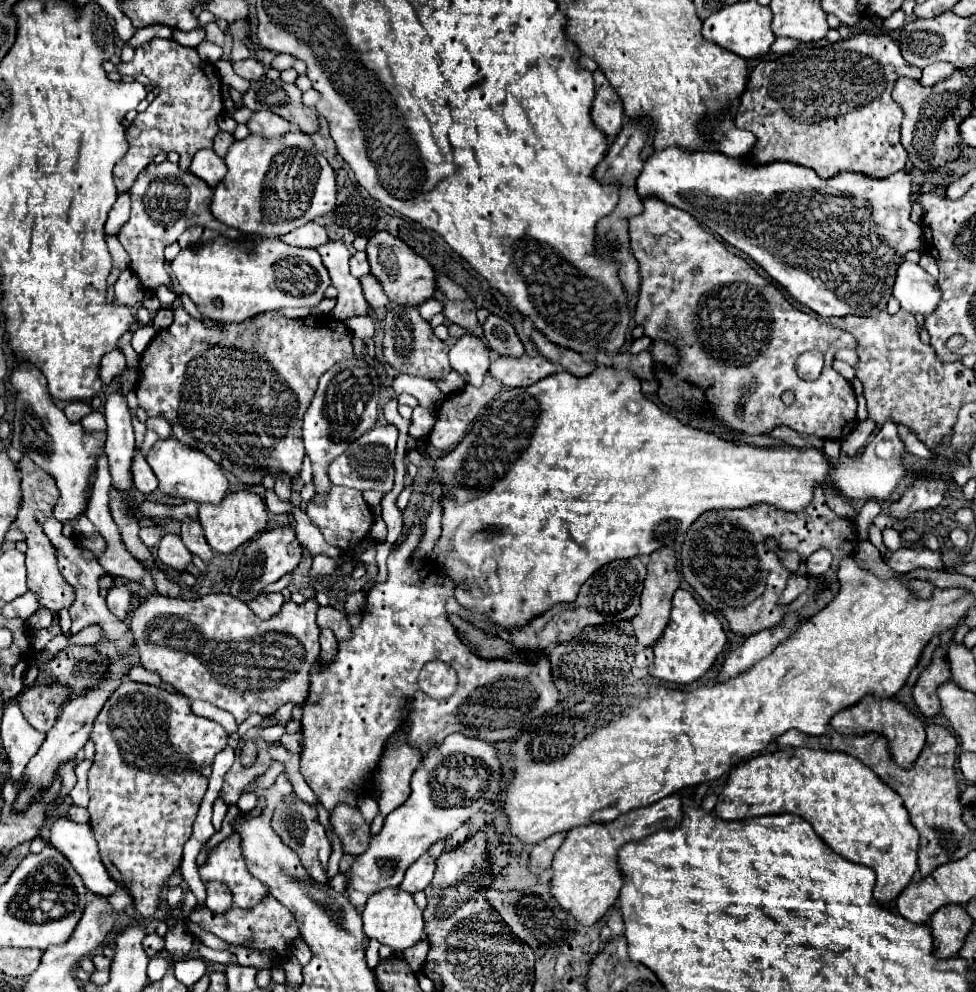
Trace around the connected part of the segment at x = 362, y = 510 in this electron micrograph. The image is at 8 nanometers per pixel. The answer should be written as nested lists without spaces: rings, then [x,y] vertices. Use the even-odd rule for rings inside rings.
[[[332,486],[330,500],[326,500],[326,504],[318,506],[318,504],[314,504],[314,500],[310,500],[306,506],[306,514],[320,528],[324,540],[328,544],[340,548],[342,552],[350,552],[362,540],[366,540],[366,536],[374,524],[374,514],[372,514],[370,506],[364,502],[362,492],[356,492],[356,490],[344,488],[344,486]]]

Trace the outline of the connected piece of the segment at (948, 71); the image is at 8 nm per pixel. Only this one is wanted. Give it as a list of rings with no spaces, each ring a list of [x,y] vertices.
[[[940,62],[940,64],[930,64],[922,70],[922,78],[920,78],[920,84],[922,86],[934,86],[946,78],[950,78],[952,74],[956,72],[956,68],[948,62]]]

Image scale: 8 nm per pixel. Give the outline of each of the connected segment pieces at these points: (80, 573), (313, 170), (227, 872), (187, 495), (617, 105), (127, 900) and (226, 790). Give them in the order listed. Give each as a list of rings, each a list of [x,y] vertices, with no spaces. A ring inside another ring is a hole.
[[[38,516],[38,522],[42,524],[46,536],[50,536],[54,548],[56,548],[56,556],[58,556],[58,564],[60,564],[60,572],[64,578],[68,578],[68,584],[72,584],[76,588],[76,600],[70,606],[70,616],[72,616],[72,628],[70,628],[70,639],[73,635],[78,634],[84,626],[88,624],[100,624],[104,634],[108,636],[108,640],[114,644],[114,648],[122,654],[122,652],[130,652],[132,650],[132,638],[130,638],[130,628],[124,620],[120,620],[118,616],[114,616],[108,610],[106,600],[98,594],[98,578],[104,574],[102,566],[98,564],[98,560],[94,558],[94,554],[90,550],[86,550],[80,540],[64,536],[62,534],[62,524],[56,518],[44,518]]]
[[[288,132],[272,140],[256,134],[236,140],[224,162],[228,174],[214,188],[210,210],[216,220],[246,236],[280,238],[302,224],[326,216],[336,206],[334,170],[302,132]]]
[[[232,832],[208,852],[206,862],[198,866],[198,874],[204,884],[222,882],[228,886],[234,896],[234,904],[240,908],[254,908],[264,896],[268,896],[268,886],[254,878],[244,866],[238,832]]]
[[[168,438],[168,440],[158,440],[154,444],[154,448],[148,454],[148,464],[154,470],[156,478],[158,478],[158,490],[174,496],[174,498],[182,498],[182,500],[192,500],[198,504],[220,504],[226,498],[228,492],[228,478],[224,476],[222,468],[210,460],[208,456],[204,456],[202,452],[196,452],[184,444],[180,444],[176,438]]]
[[[594,70],[594,86],[596,86],[596,96],[592,100],[592,114],[590,114],[592,122],[604,134],[616,136],[624,120],[622,102],[600,70]]]
[[[119,885],[115,893],[108,897],[108,902],[112,906],[113,910],[120,914],[133,903],[133,899],[128,890]]]
[[[250,728],[242,738],[240,738],[240,746],[236,750],[236,762],[234,766],[228,770],[228,774],[224,776],[224,786],[222,786],[222,792],[220,796],[224,796],[226,804],[236,804],[244,786],[248,782],[252,782],[256,776],[260,776],[262,772],[266,772],[266,768],[270,766],[270,754],[268,754],[268,744],[258,736],[258,728]],[[246,740],[254,740],[254,744],[258,746],[258,758],[254,760],[254,764],[250,766],[244,766],[242,764],[242,746]]]

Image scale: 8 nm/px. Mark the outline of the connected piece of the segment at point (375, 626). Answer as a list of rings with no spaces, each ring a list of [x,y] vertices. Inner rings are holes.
[[[416,512],[412,530],[396,552],[388,556],[388,578],[382,584],[374,584],[366,596],[364,618],[358,628],[352,630],[350,640],[342,640],[336,658],[330,664],[312,664],[310,668],[310,694],[302,714],[302,760],[300,772],[310,784],[318,800],[328,812],[334,812],[338,804],[356,808],[358,798],[372,792],[372,776],[384,754],[388,738],[398,730],[408,732],[406,742],[420,750],[422,756],[436,748],[448,734],[460,732],[468,738],[478,738],[490,744],[502,740],[514,740],[522,730],[544,712],[558,706],[558,688],[552,680],[552,668],[548,656],[538,660],[526,658],[524,652],[516,652],[510,660],[486,660],[472,652],[458,636],[446,614],[446,600],[454,598],[456,584],[448,570],[438,564],[418,564],[414,552],[422,540],[424,514]],[[430,660],[442,660],[458,672],[458,688],[446,700],[434,700],[426,696],[418,686],[418,674]]]

